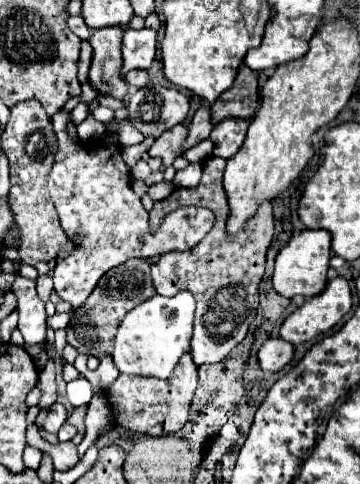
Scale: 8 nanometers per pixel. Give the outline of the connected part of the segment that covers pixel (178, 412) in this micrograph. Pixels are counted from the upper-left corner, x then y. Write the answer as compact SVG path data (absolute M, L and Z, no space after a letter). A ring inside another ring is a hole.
M185 353L169 379L161 381L149 377L119 375L117 381L105 393L105 397L113 413L113 423L147 435L169 435L177 433L185 425L195 389L197 389L197 367L191 361L191 355Z

